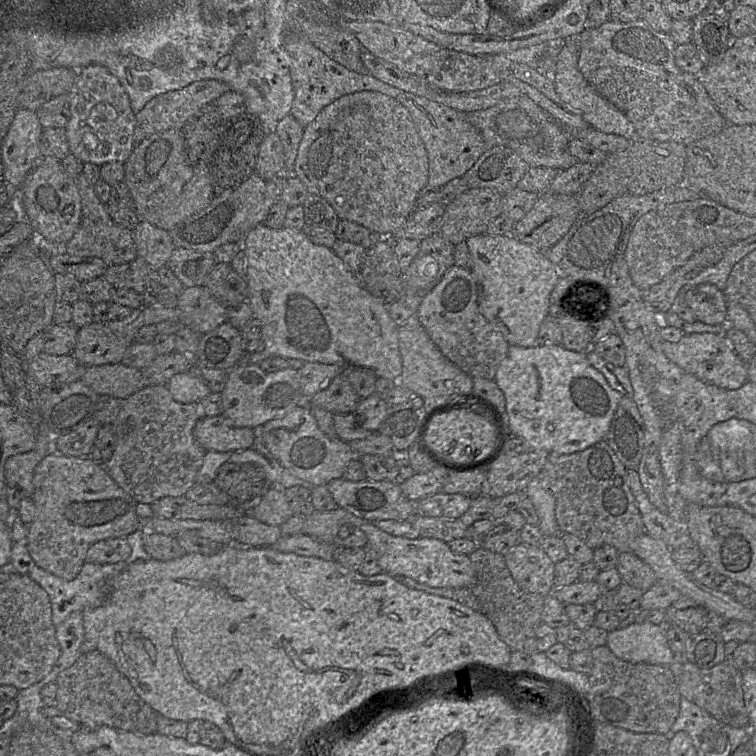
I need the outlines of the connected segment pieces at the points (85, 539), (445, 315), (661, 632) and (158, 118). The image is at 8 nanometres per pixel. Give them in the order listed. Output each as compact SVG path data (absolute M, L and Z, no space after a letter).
M50 451L36 466L33 474L32 499L36 517L27 526L27 548L37 566L65 580L73 580L86 562L89 547L109 538L127 538L135 542L140 534L140 520L136 514L136 503L110 477L105 467L90 457L72 457Z
M458 265L451 266L423 298L415 314L447 359L471 377L494 380L497 368L510 345L481 314L477 286L471 270Z
M634 622L608 632L606 646L619 659L630 663L667 665L674 653L668 646L665 626Z
M200 80L191 83L181 90L170 91L154 97L139 113L135 114L135 143L138 144L158 132L169 129L183 129L185 124L204 106L214 103L228 90L229 87L218 80Z

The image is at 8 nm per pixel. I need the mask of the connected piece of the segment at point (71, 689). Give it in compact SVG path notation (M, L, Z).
M98 651L83 652L71 667L59 673L55 682L57 709L79 727L108 726L142 735L157 733L157 715L160 714L139 697L127 677Z

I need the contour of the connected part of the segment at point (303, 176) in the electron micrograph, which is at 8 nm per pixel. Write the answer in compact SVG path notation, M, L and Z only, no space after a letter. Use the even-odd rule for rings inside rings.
M361 91L344 95L325 106L316 118L304 128L292 174L303 182L310 194L319 195L325 199L334 208L340 220L355 222L379 236L389 237L405 224L409 216L418 207L420 192L429 185L429 157L409 111L399 101L380 92Z

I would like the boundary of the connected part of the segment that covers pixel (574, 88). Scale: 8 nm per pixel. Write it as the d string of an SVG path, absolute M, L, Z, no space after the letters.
M568 39L561 42L561 48L555 62L553 83L556 93L562 102L577 111L590 127L603 133L622 136L628 140L637 139L635 128L630 120L600 95L598 91L587 82L579 70L577 39Z

